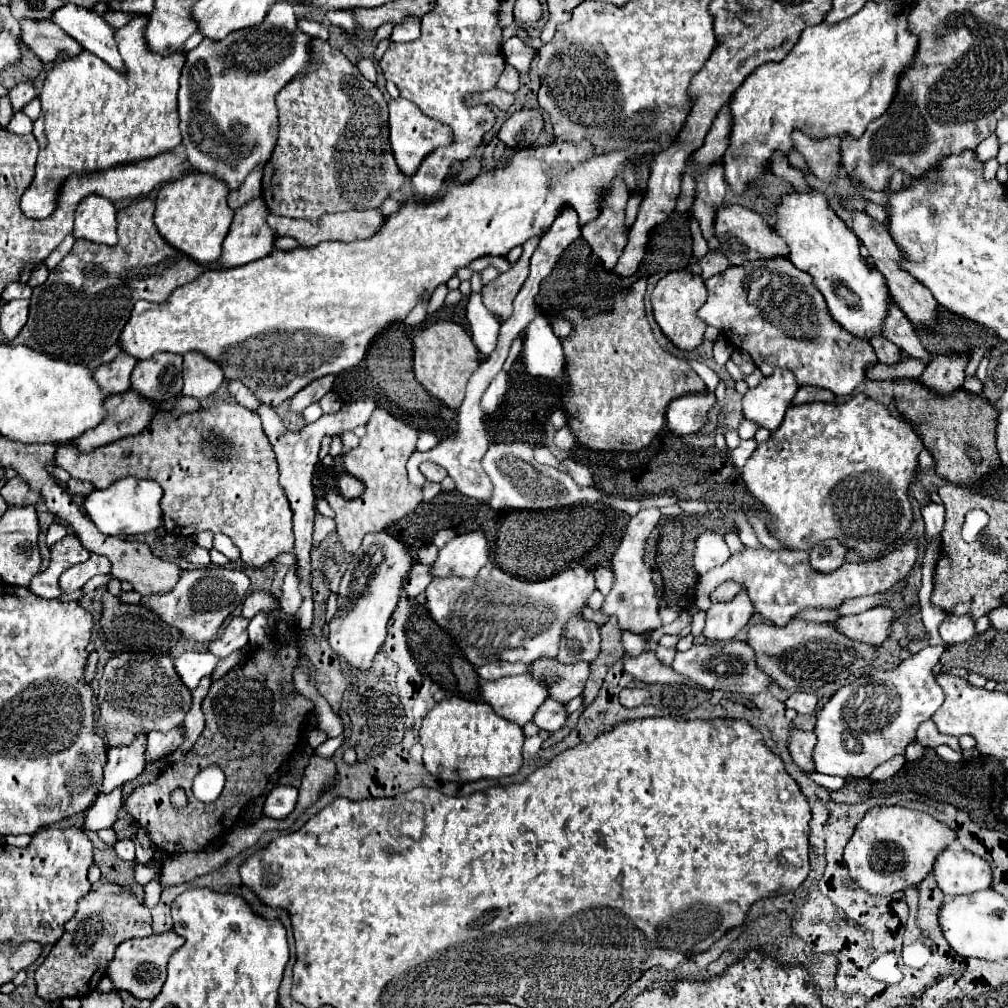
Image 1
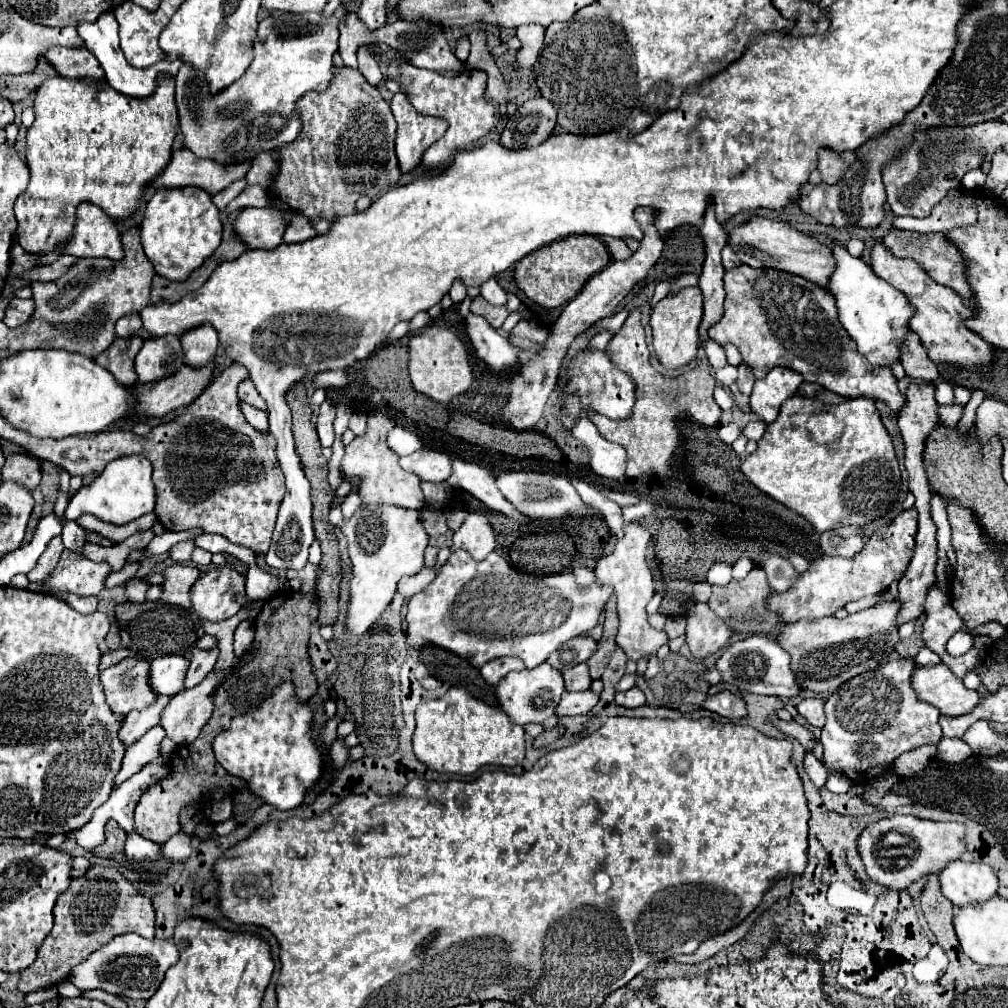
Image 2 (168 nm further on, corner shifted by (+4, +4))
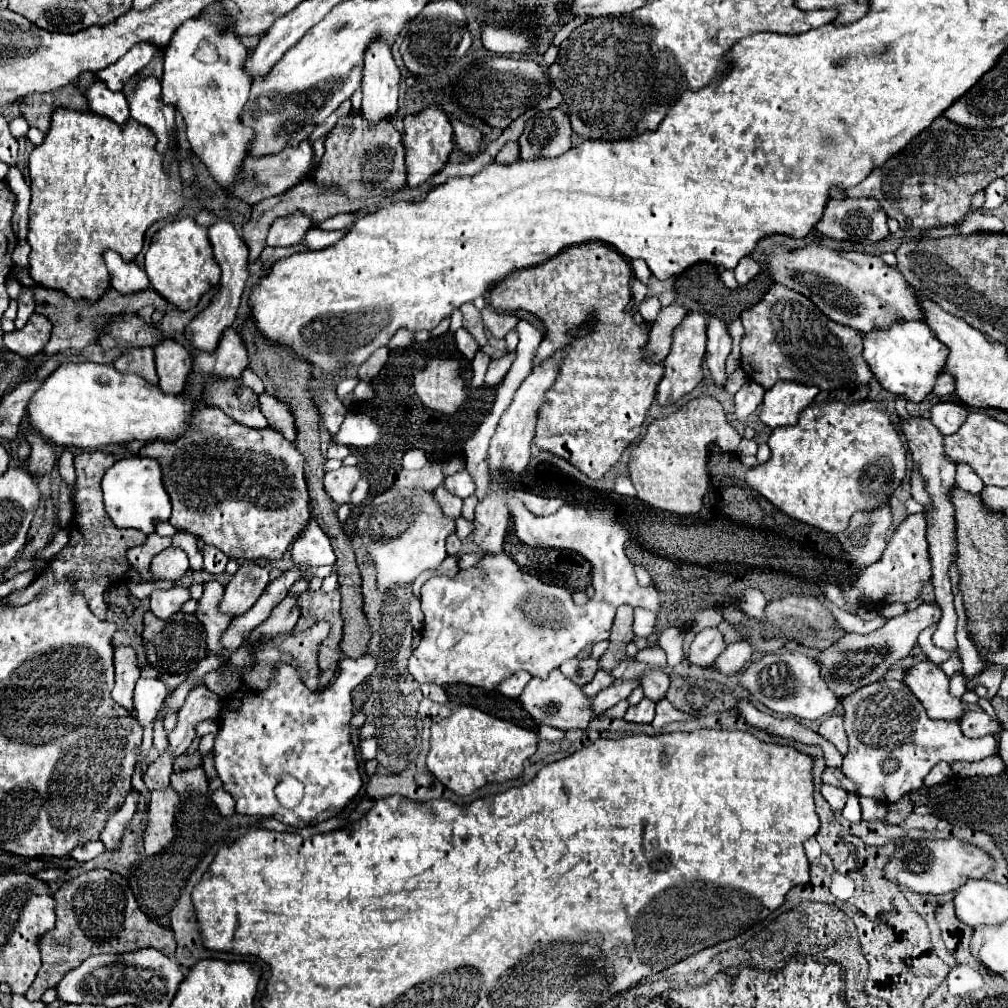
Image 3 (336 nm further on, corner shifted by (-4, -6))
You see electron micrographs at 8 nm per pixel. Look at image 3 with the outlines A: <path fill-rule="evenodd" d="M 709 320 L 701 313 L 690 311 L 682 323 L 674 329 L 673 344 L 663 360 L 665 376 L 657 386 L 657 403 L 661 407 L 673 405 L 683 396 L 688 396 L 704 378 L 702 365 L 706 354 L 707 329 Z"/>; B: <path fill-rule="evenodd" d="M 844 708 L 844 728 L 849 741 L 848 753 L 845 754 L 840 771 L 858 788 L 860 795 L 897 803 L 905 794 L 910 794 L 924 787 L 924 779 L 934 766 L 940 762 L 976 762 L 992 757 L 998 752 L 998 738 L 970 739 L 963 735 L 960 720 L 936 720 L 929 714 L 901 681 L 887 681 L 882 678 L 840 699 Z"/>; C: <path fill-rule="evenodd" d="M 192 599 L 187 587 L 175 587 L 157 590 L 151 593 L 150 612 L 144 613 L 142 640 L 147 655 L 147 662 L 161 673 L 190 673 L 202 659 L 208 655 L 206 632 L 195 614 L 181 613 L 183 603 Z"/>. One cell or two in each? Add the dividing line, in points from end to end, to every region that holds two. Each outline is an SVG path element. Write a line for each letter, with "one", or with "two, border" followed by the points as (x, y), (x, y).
A: one
B: one
C: two, border (150, 612), (160, 618), (169, 618), (175, 612), (179, 612)

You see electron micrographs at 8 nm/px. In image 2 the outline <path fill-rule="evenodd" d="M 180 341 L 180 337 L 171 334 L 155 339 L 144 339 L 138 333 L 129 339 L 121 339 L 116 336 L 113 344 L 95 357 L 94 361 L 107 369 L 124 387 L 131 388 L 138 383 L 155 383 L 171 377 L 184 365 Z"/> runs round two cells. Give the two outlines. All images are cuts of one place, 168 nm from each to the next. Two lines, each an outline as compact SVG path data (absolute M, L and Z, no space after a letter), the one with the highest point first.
M138 333L129 339L121 339L116 336L113 344L95 357L94 361L116 377L118 383L131 388L138 384L134 359L141 350L144 340Z
M177 335L146 338L134 359L138 383L155 383L177 373L183 364L181 339Z

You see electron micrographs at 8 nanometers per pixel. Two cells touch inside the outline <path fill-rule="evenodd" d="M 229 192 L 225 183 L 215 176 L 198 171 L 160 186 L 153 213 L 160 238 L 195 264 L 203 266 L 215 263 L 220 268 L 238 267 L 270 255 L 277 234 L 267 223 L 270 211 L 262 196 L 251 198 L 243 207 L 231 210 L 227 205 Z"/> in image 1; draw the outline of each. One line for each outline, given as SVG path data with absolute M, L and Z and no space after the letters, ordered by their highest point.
M198 171L189 172L176 181L160 186L153 213L160 238L195 264L217 264L234 216L234 210L227 205L229 192L225 183L215 176Z
M257 196L246 201L243 207L234 210L231 228L222 243L222 252L217 262L220 268L238 267L262 259L273 252L277 234L267 223L270 211L262 196Z

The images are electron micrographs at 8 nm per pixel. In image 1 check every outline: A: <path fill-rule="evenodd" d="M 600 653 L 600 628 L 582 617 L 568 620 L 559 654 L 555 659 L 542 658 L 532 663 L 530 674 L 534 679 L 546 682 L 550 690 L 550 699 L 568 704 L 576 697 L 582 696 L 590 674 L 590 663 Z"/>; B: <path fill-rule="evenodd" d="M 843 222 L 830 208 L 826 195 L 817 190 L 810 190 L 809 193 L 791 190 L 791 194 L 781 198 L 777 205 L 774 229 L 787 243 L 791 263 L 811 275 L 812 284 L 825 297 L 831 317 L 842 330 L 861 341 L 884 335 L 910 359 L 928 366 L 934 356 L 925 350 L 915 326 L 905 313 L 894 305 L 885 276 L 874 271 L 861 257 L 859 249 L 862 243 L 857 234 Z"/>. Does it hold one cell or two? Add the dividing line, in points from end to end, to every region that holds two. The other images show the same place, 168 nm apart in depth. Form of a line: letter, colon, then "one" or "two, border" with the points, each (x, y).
A: two, border (555, 658), (563, 663), (585, 661), (589, 664)
B: two, border (893, 303), (883, 319), (883, 334)

